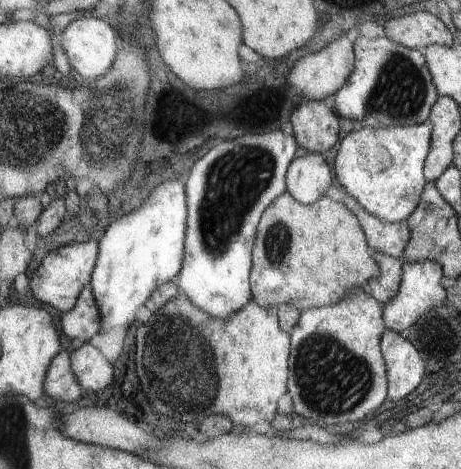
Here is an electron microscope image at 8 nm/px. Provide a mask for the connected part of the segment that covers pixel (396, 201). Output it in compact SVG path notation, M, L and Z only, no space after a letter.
M430 123L359 129L338 145L334 171L338 183L373 216L385 222L406 220L415 210L424 185L423 163L429 150Z

